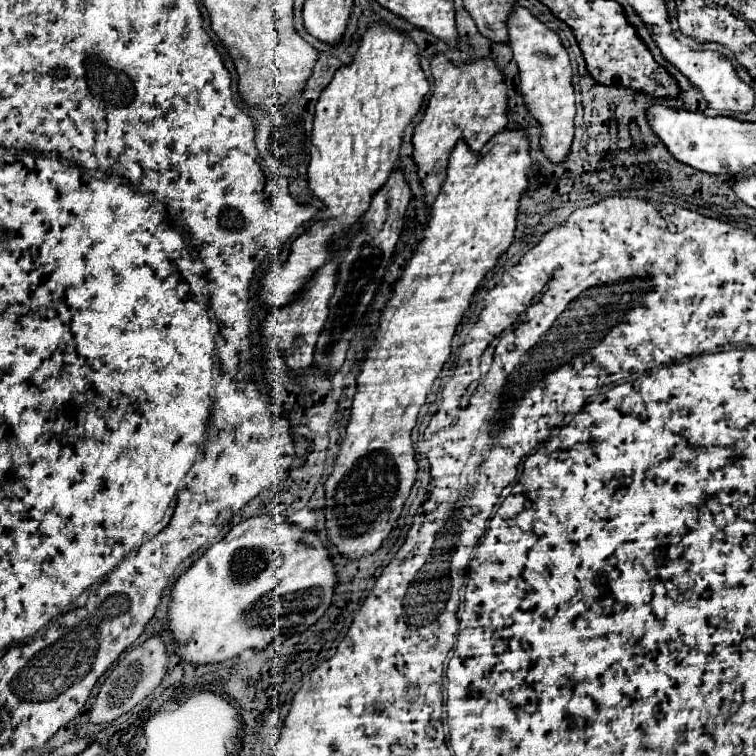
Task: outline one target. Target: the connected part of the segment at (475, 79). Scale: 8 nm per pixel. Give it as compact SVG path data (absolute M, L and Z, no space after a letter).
M443 53L433 57L431 73L435 87L425 111L423 121L413 133L413 159L417 165L417 175L425 189L425 203L431 205L445 181L447 159L459 139L465 139L471 151L481 151L483 145L507 125L507 89L503 75L491 59L481 59L475 63L453 65Z

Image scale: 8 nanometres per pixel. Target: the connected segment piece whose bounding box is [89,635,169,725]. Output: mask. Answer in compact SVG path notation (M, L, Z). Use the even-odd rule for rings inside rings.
M159 635L147 639L139 647L131 649L123 657L123 661L119 661L113 667L111 675L101 685L101 691L99 691L99 695L95 697L95 703L89 709L89 723L93 723L93 725L109 723L109 721L121 717L123 713L131 711L135 705L139 705L161 683L161 679L167 671L167 663L169 663L169 649Z

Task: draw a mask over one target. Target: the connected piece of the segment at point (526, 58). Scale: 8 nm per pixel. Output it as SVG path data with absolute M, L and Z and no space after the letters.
M519 7L509 17L509 37L515 63L519 65L521 95L527 111L541 125L541 151L545 157L559 165L567 159L573 143L575 95L571 85L571 63L557 33L539 23L525 7Z

